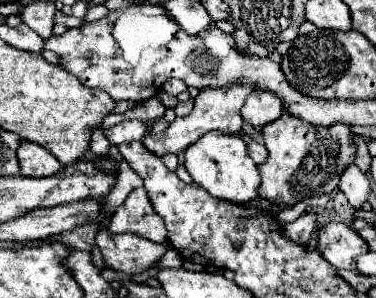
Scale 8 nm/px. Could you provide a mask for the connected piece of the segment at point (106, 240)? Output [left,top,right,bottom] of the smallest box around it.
[96,228,168,276]

